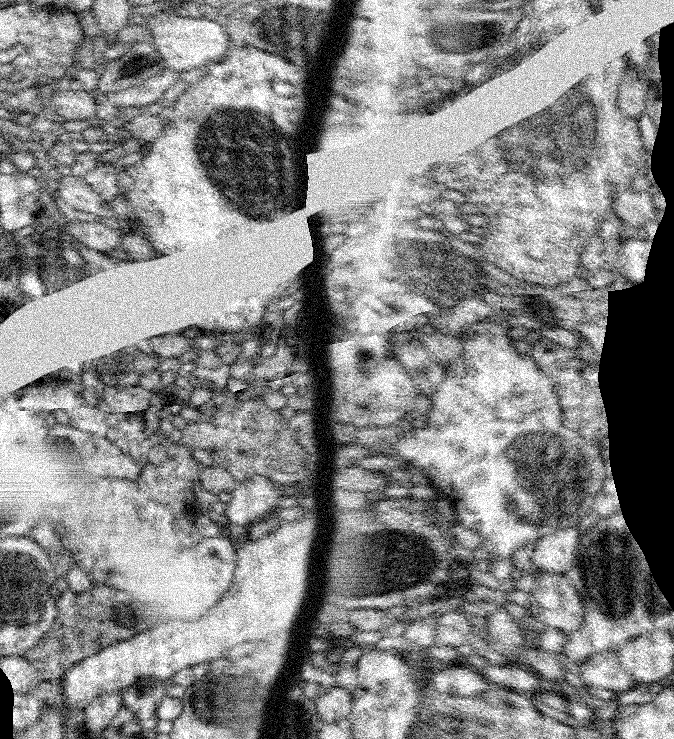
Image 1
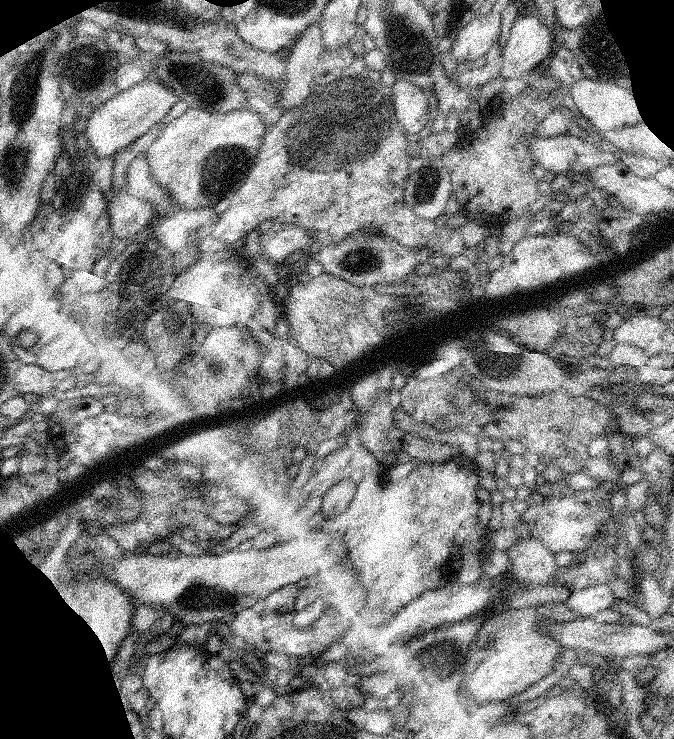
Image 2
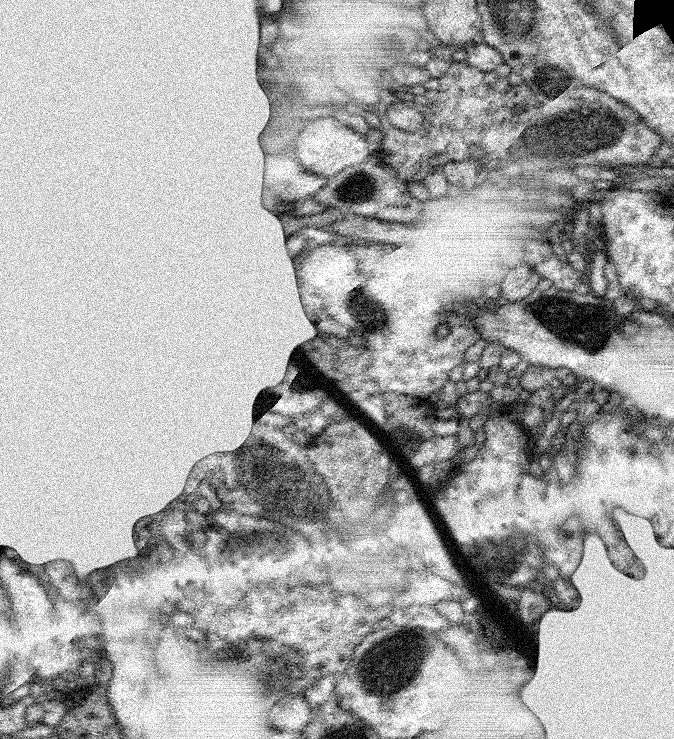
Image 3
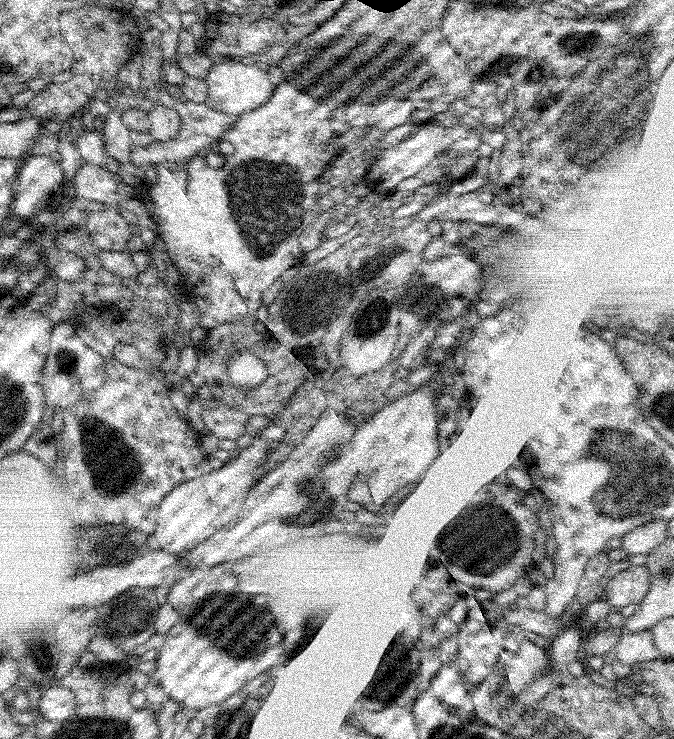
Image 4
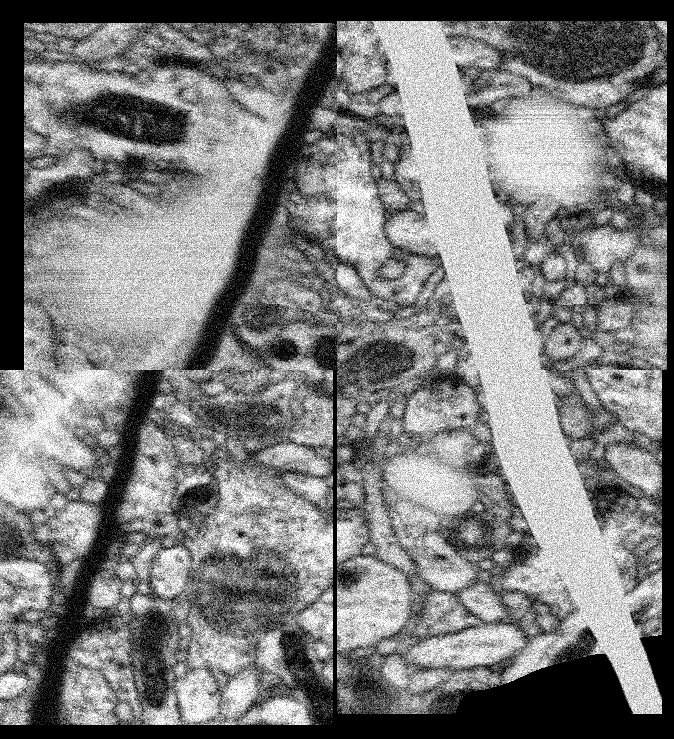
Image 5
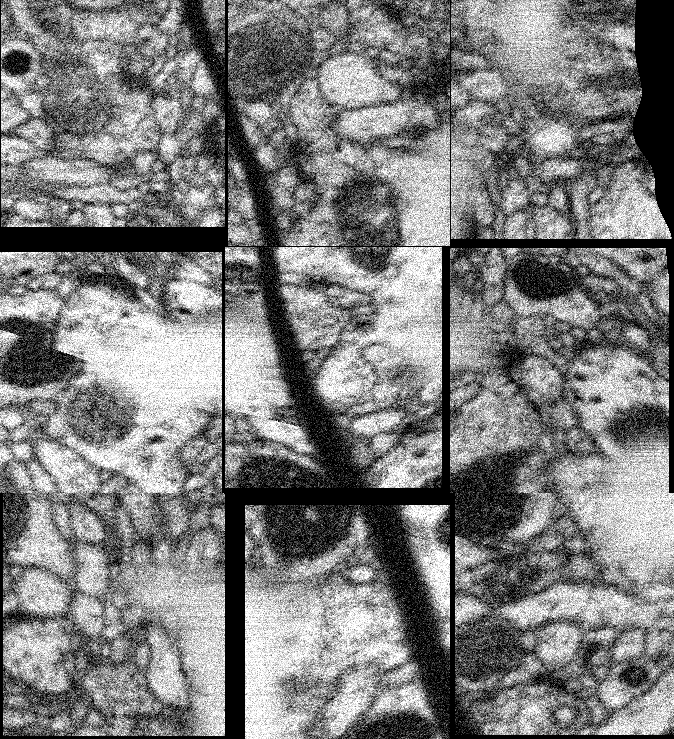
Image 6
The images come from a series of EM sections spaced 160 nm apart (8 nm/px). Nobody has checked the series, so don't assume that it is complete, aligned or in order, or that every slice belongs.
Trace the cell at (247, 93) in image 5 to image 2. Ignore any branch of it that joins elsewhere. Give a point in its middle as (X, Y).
(585, 602)

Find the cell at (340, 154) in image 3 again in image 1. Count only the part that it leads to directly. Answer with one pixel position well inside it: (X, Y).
(183, 44)

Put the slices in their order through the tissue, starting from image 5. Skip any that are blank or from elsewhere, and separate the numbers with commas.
5, 2, 3, 6, 4, 1

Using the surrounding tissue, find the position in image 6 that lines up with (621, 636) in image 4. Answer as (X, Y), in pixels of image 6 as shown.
(93, 584)

